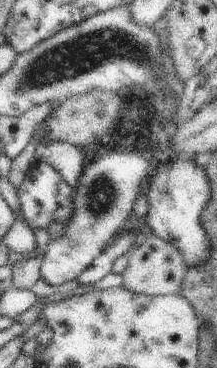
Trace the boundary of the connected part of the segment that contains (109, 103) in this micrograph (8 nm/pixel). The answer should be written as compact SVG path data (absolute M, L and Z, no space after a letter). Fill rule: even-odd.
M93 90L86 94L77 94L61 102L47 117L49 132L41 142L62 141L77 147L100 142L103 135L109 132L109 127L117 121L119 115L119 95L109 90ZM117 107L117 109L115 109Z

